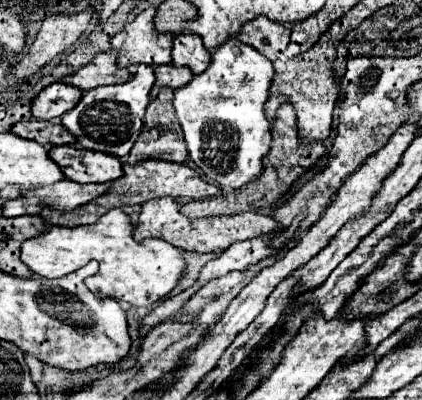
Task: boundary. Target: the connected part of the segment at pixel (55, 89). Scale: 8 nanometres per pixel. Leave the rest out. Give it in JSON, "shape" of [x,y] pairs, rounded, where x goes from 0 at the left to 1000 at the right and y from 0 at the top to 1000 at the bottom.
{"shape":[[[152,205],[118,210],[76,255],[76,285],[90,300],[137,295],[137,290],[156,285],[161,275],[171,275],[190,255],[194,235],[199,235],[194,225],[185,225],[166,210],[152,210]]]}

